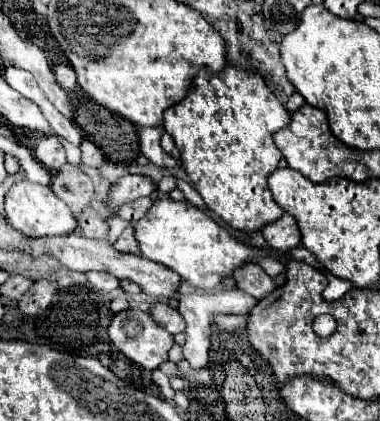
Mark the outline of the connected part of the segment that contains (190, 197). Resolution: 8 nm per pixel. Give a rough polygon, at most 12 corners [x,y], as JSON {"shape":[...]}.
{"shape":[[177,179],[186,200],[204,210],[206,204],[198,191],[189,183]]}

